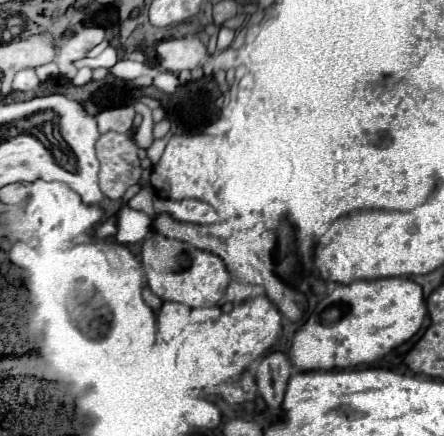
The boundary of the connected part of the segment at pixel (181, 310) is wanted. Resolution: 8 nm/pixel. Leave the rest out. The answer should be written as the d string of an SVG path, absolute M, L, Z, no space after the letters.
M163 302L161 310L157 312L157 328L159 328L161 338L169 340L175 334L179 334L185 328L185 324L187 324L189 312L191 312L191 308L185 306L185 304Z

